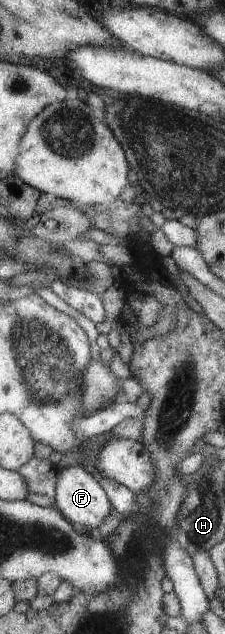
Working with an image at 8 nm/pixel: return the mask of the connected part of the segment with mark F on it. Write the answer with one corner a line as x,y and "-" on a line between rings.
80,463
69,464
58,473
58,489
56,489
56,507
79,528
95,530
100,527
108,515
112,513
113,503
107,489
94,474

